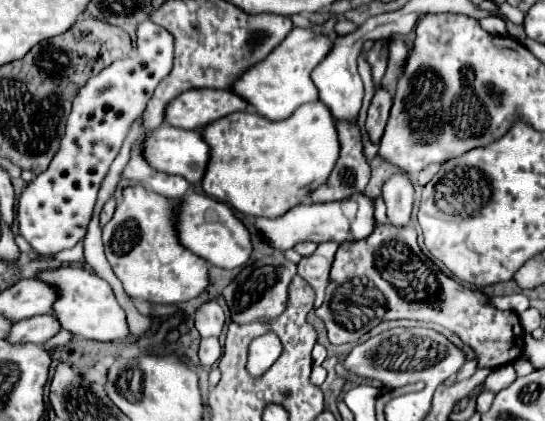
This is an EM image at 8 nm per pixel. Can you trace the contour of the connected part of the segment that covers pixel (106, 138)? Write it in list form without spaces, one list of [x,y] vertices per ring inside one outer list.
[[[145,20],[137,26],[137,42],[139,52],[145,52],[143,56],[113,62],[97,76],[89,78],[79,90],[59,152],[51,166],[39,174],[19,198],[19,230],[23,230],[23,238],[27,238],[31,248],[39,254],[61,252],[75,246],[85,236],[101,182],[111,162],[119,154],[133,122],[143,114],[153,90],[171,70],[173,36],[165,28]]]

